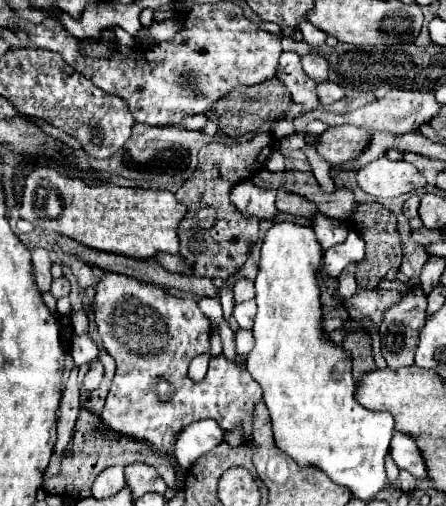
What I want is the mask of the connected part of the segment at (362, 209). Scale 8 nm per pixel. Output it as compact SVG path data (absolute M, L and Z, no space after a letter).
M360 202L356 214L350 216L350 222L356 228L356 232L366 240L366 256L358 262L356 280L362 288L376 288L378 280L384 278L388 270L400 268L402 262L402 244L398 240L396 216L378 202Z

